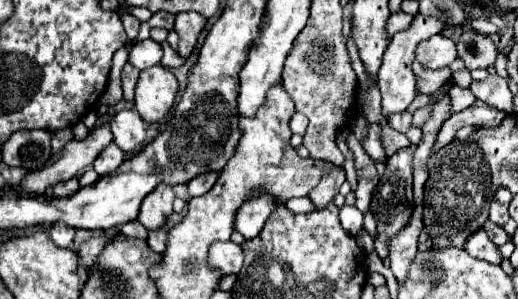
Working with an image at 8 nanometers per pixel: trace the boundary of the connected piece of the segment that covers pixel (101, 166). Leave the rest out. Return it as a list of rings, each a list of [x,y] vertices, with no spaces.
[[[110,142],[100,154],[98,158],[94,160],[94,170],[100,174],[100,176],[106,176],[106,174],[112,174],[116,172],[116,168],[124,162],[124,152],[114,144]]]

